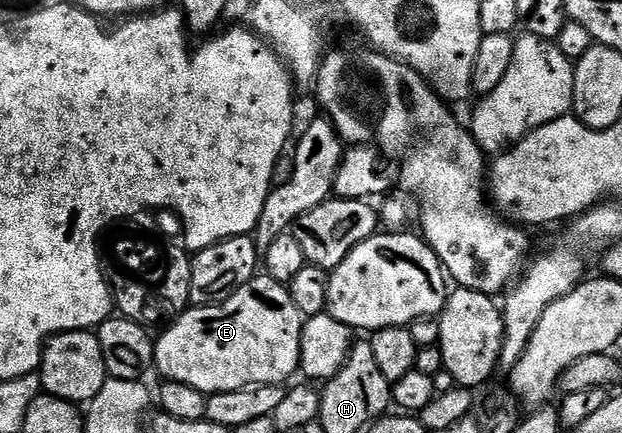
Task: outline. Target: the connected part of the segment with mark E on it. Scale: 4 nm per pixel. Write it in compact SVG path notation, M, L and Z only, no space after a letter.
M259 274L220 304L187 308L165 329L167 332L162 337L157 337L153 367L156 372L158 368L159 377L196 386L196 390L207 394L235 392L259 384L282 386L293 372L299 371L303 323L304 317L300 310L296 310L296 302L292 302L289 287L276 282L270 276Z

